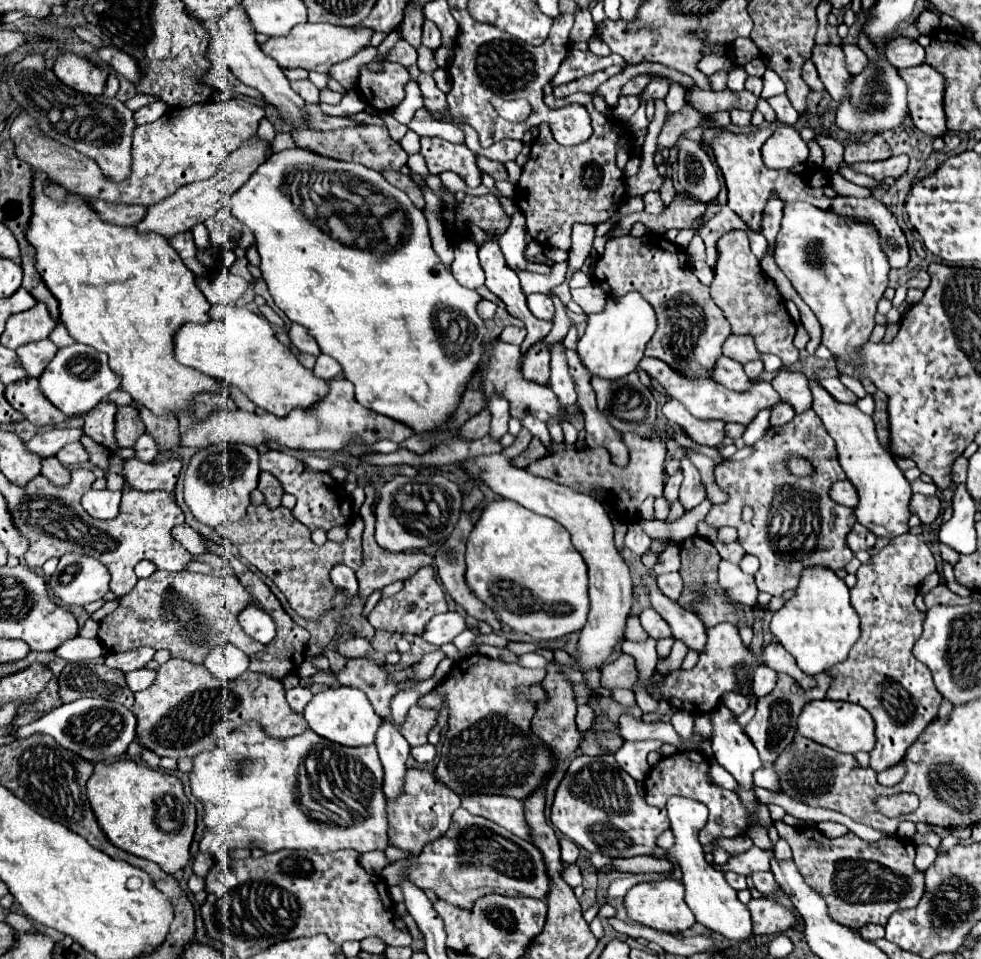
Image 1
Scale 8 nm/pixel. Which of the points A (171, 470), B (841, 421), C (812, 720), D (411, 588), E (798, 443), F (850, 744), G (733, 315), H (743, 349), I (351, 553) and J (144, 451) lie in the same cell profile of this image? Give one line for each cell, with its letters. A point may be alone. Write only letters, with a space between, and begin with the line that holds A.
A
B
C F
D
E
G
H
I
J

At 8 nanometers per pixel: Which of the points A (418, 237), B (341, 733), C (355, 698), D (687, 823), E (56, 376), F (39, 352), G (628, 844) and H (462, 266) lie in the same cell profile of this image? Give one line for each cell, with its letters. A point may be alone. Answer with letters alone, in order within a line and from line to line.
A
B C
D
E
F
G
H

